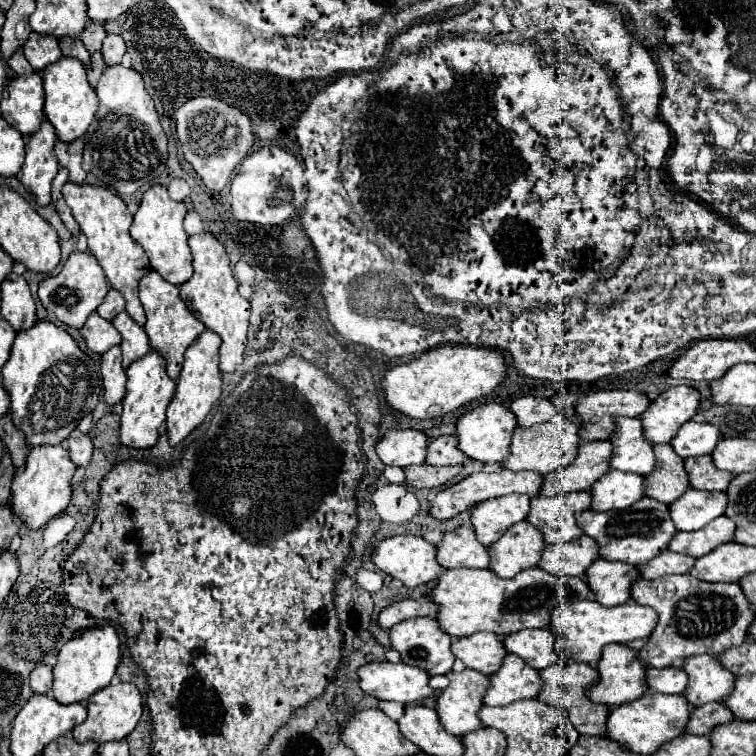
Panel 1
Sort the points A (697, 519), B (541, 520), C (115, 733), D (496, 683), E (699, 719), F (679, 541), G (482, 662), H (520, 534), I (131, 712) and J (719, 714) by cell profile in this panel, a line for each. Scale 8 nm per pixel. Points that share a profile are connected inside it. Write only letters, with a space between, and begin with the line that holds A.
A
B
C I
D
E J
F
G
H

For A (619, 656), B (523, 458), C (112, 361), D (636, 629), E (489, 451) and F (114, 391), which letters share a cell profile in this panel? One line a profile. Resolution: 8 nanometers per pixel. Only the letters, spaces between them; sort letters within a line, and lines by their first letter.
A
B
C F
D
E

